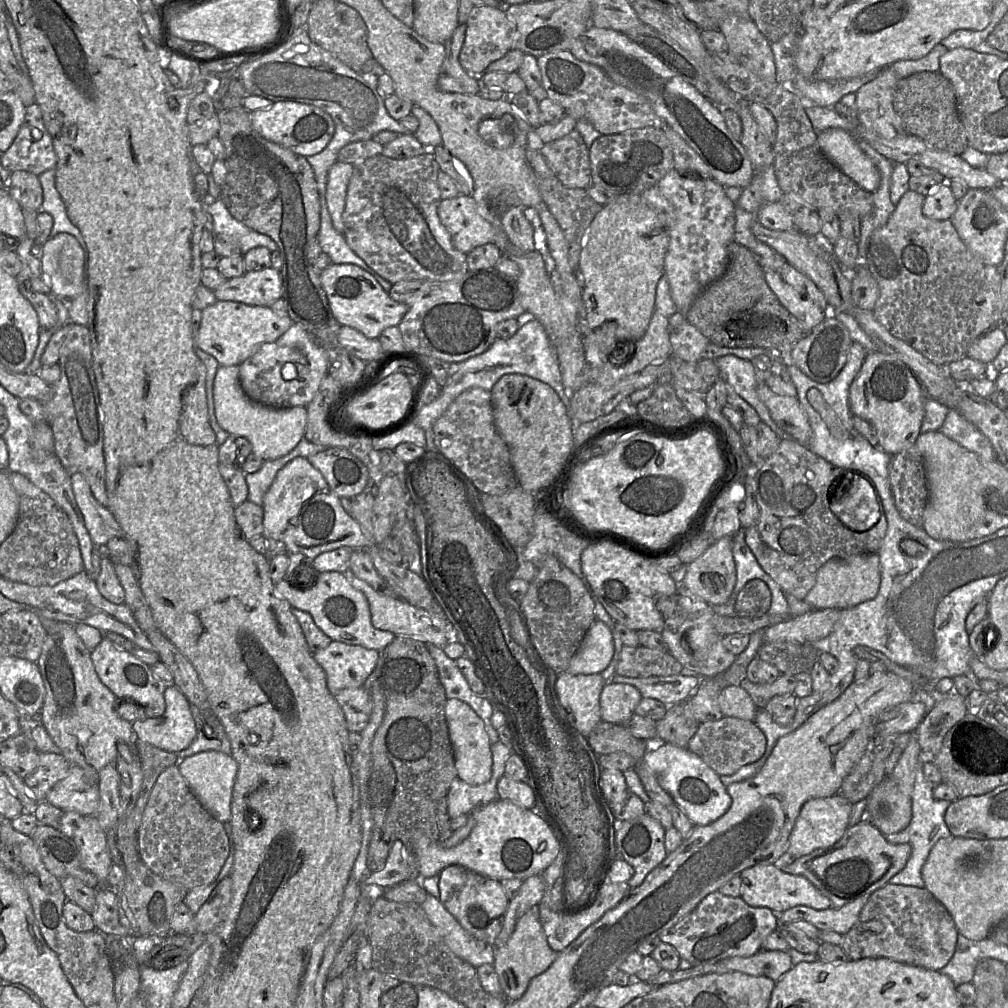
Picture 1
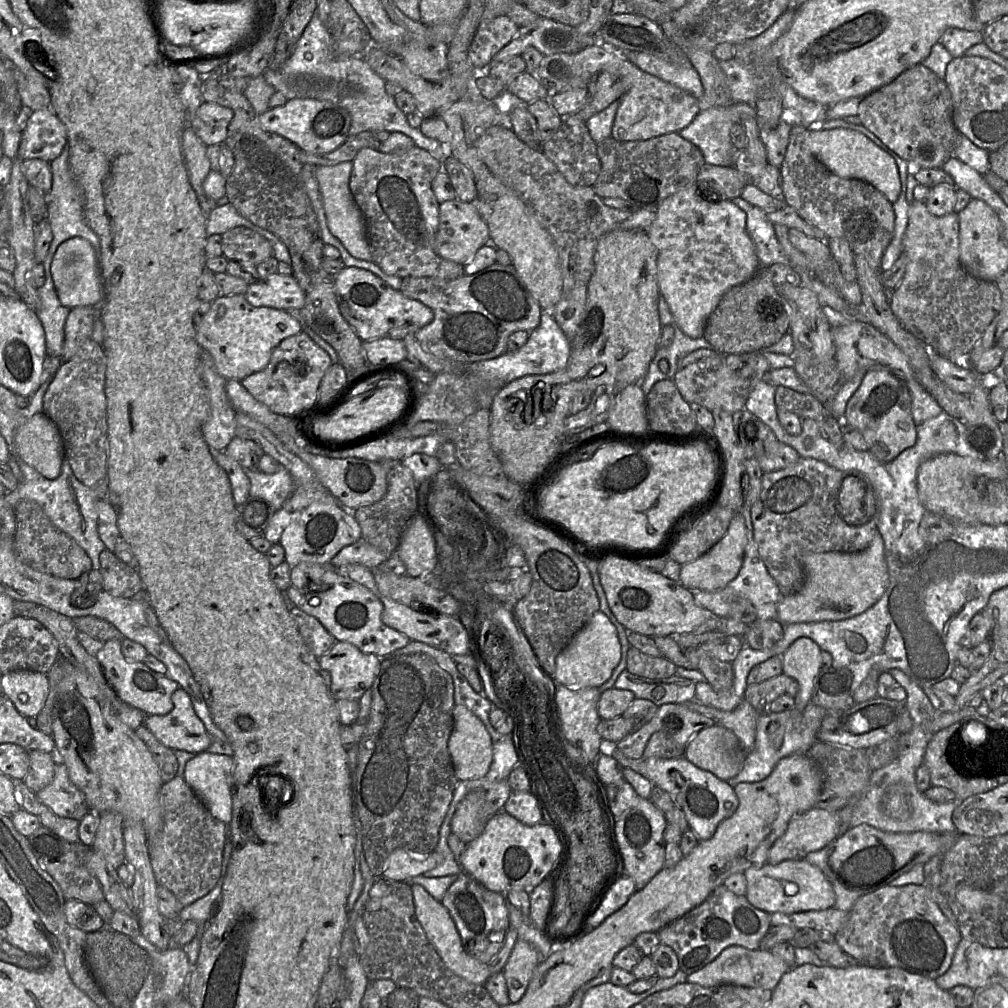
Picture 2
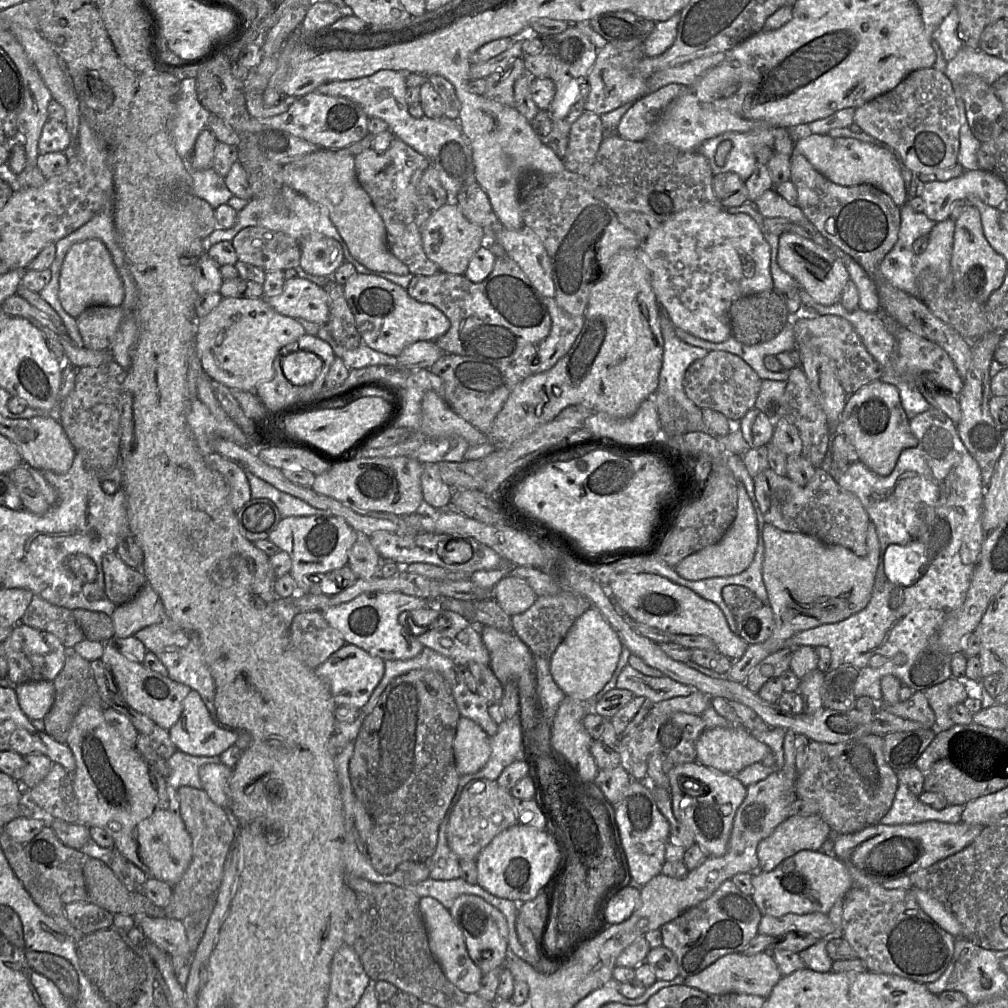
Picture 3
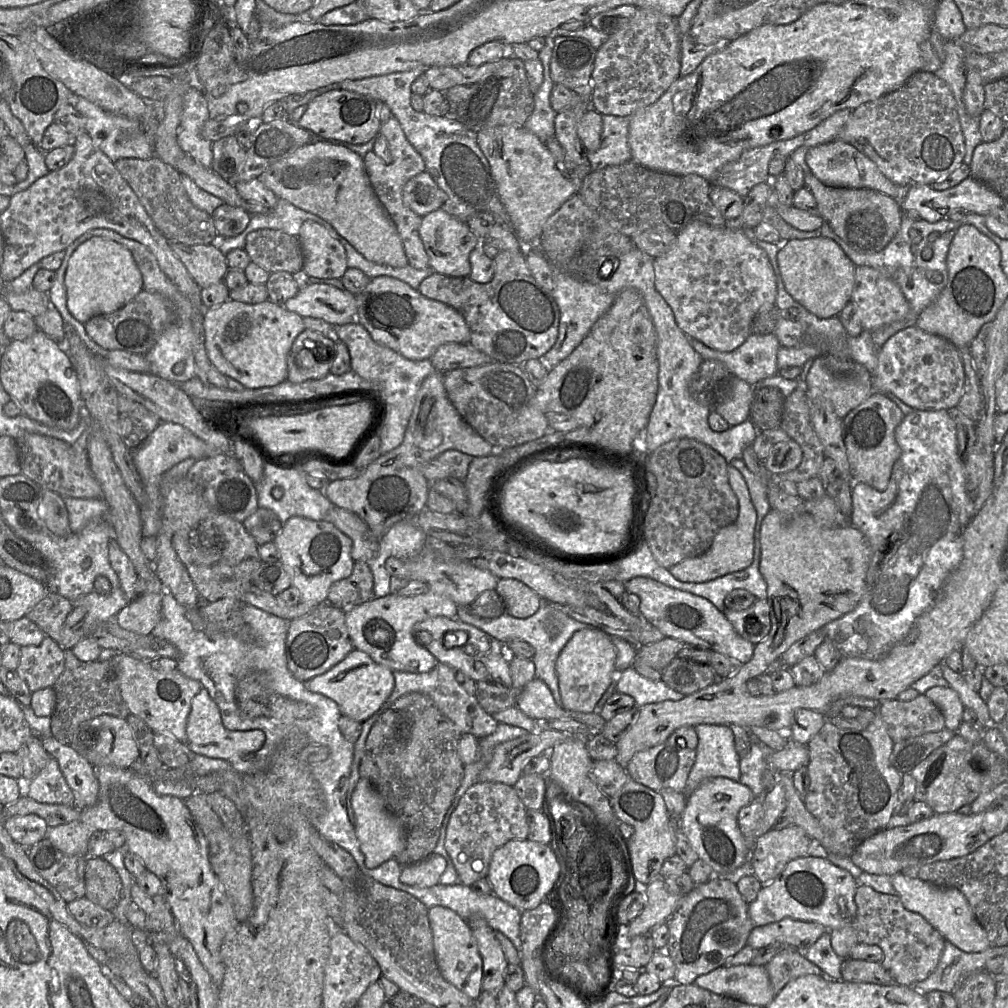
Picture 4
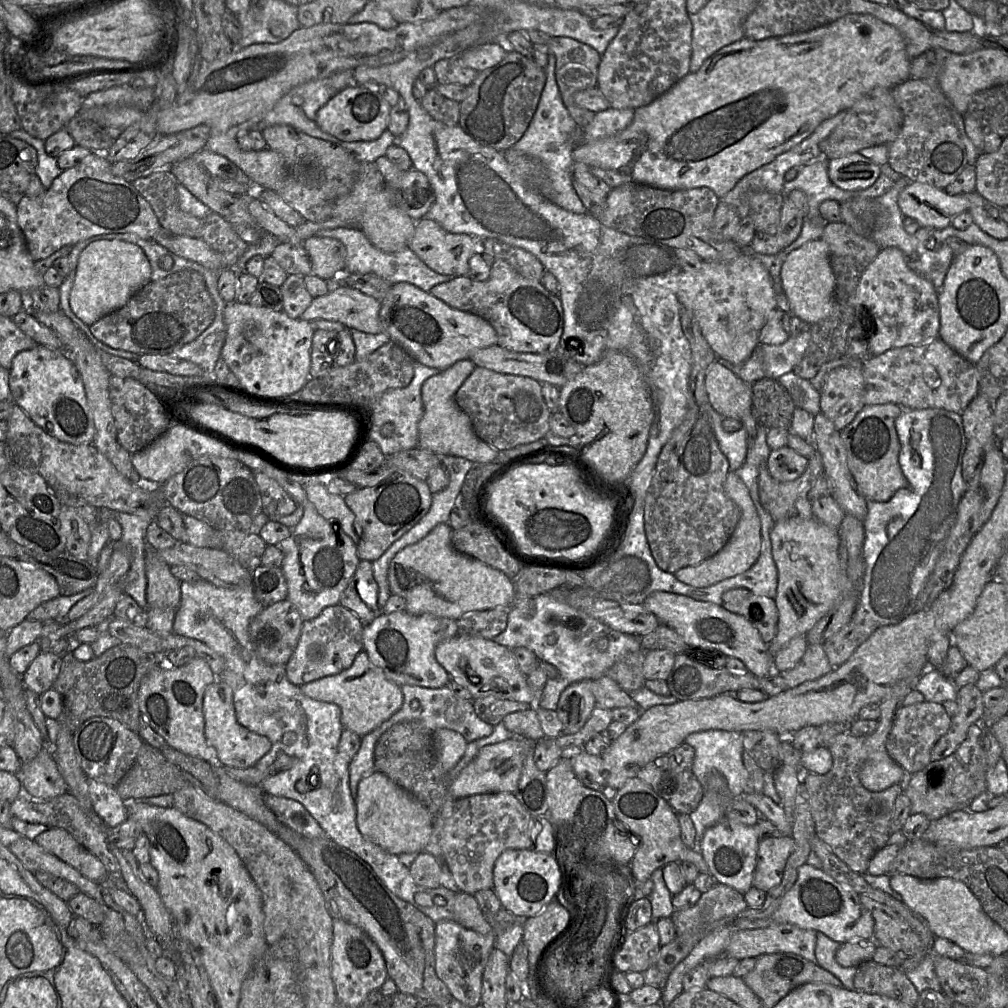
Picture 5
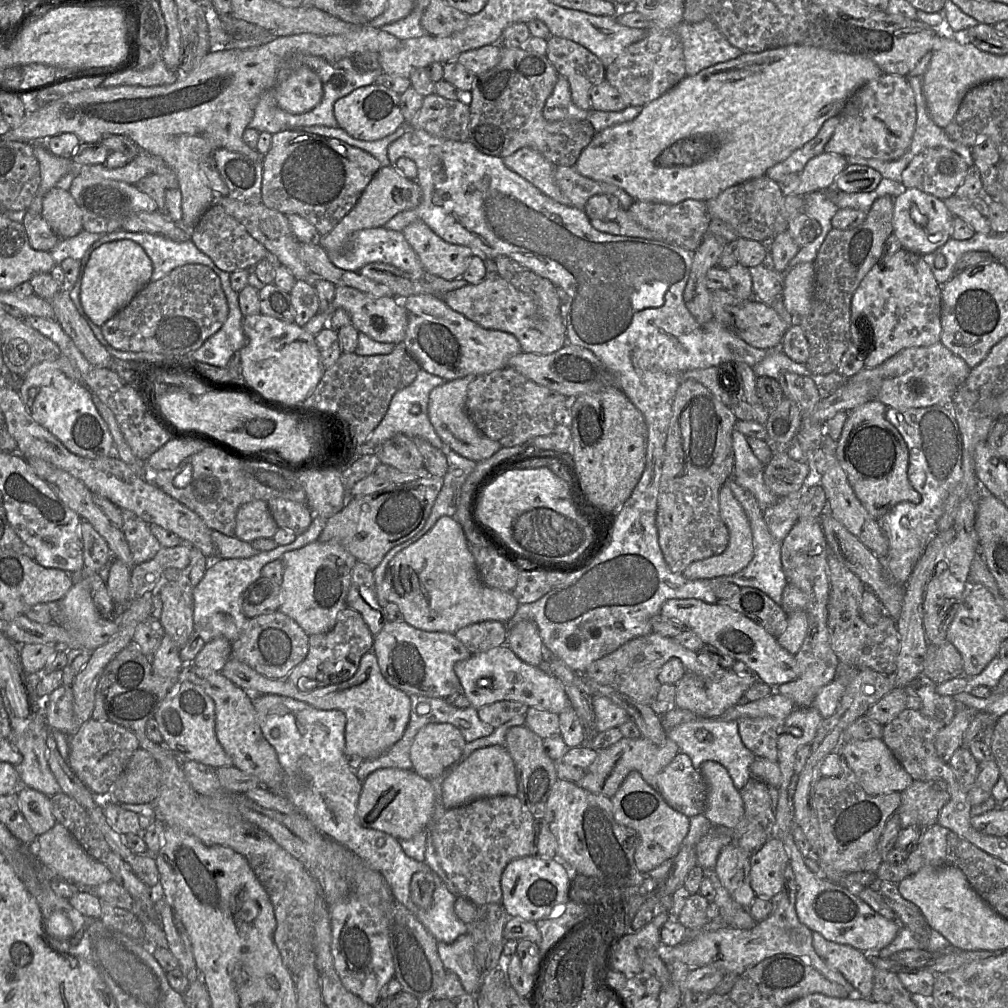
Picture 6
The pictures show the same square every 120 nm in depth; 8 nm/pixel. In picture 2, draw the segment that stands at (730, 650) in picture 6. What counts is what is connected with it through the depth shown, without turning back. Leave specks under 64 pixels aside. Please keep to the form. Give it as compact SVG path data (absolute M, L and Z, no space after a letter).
M609 556L599 562L598 573L611 611L628 631L646 636L680 635L716 617L711 611L699 606L691 591L680 581L671 580L638 563Z

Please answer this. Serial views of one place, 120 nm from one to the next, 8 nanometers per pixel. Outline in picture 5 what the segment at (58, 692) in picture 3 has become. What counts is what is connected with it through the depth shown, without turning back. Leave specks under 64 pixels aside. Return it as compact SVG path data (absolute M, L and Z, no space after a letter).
M128 644L114 646L86 662L77 660L68 652L62 658L61 671L52 686L64 700L58 721L74 733L90 718L108 717L124 723L138 734L141 716L138 692L141 682L150 670L162 663L165 655L146 653Z

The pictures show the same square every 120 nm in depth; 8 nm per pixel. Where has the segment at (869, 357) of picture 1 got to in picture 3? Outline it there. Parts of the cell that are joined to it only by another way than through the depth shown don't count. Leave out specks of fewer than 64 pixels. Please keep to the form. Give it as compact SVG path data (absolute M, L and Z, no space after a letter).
M881 380L871 382L848 395L839 430L854 446L858 460L879 476L888 476L901 452L917 446L917 438L911 432L898 389Z

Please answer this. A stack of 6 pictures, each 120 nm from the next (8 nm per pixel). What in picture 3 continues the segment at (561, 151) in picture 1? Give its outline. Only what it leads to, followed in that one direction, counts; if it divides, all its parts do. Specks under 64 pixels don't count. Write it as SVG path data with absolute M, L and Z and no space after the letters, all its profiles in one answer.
M584 111L572 124L563 163L567 171L586 177L605 137L601 115Z

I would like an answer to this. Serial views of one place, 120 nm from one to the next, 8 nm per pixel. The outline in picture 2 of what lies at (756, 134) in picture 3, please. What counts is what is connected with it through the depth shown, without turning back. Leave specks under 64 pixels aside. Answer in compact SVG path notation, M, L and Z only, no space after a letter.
M734 103L730 107L703 107L693 122L681 130L679 135L699 148L705 163L721 167L735 167L740 170L742 152L733 146L730 130L733 124L740 124L742 119L756 118L756 115L755 107L747 103Z

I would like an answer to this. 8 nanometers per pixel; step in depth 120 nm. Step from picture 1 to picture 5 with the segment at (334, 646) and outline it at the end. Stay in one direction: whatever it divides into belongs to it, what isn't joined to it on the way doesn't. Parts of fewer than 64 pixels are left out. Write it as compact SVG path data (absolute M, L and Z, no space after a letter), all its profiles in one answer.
M363 650L357 654L348 669L299 687L311 699L338 705L343 729L351 730L361 737L387 721L403 704L401 686L388 679Z

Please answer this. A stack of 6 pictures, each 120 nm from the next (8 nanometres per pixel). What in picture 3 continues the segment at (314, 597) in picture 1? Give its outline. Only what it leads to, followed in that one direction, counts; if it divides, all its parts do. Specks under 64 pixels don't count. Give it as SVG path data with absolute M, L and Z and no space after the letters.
M371 592L363 593L353 600L330 607L321 613L331 627L341 633L347 644L353 644L372 656L383 660L408 660L418 656L424 648L424 645L399 623L398 617L404 611L422 609L429 607L435 611L442 610L440 600L427 600L412 595L406 595L400 592Z

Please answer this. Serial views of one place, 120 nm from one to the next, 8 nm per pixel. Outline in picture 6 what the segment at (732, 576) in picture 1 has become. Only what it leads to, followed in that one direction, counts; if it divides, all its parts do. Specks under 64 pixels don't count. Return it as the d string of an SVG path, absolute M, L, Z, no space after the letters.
M727 482L719 491L720 516L729 532L729 543L723 553L709 558L692 562L682 572L689 580L712 579L721 576L733 575L744 569L754 557L754 542L749 519L738 500L733 495Z

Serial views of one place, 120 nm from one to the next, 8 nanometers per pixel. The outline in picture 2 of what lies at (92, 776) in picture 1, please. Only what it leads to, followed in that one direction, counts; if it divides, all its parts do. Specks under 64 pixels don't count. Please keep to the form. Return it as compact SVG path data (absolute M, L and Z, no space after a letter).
M58 760L52 782L36 796L58 817L80 821L90 812L84 793L70 780L66 765Z

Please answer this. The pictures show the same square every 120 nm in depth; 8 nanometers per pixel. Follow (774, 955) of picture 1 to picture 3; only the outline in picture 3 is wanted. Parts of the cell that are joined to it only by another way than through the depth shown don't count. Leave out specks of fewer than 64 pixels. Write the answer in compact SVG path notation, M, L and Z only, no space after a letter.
M767 950L751 956L742 953L727 954L701 972L686 977L684 984L711 994L738 993L768 998L782 976L778 965Z

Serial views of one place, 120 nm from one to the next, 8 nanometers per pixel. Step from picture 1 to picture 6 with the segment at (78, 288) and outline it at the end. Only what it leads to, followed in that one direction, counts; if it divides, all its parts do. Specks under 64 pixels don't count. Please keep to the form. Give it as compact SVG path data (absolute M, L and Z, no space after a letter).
M128 239L98 242L80 261L80 302L84 312L101 327L125 307L136 291L138 293L151 282L152 274L152 261L138 243Z

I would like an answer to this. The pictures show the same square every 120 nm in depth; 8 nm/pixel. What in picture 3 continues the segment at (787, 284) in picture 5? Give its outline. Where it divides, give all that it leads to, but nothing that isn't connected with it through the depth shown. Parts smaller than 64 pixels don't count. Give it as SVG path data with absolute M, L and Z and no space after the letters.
M790 231L779 236L777 262L816 302L830 306L840 302L842 292L849 281L849 273L842 259L812 240L803 238Z

